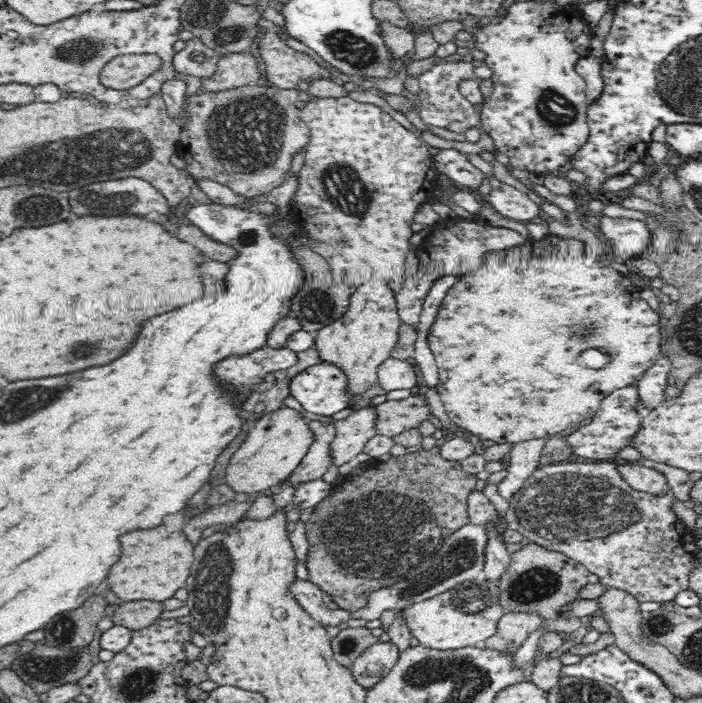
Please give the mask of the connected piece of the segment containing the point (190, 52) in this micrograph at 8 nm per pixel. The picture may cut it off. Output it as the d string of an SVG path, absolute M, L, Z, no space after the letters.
M194 38L186 42L184 49L175 53L171 67L175 71L192 76L210 76L219 62L217 54L210 50L200 39Z

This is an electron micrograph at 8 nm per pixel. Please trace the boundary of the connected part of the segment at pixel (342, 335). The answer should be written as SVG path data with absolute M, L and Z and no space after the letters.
M371 283L359 287L350 298L349 312L337 322L315 333L314 350L322 364L341 370L345 376L343 394L353 409L362 402L354 398L362 396L377 383L377 370L380 364L391 357L396 346L401 319L397 314L395 296L389 284Z

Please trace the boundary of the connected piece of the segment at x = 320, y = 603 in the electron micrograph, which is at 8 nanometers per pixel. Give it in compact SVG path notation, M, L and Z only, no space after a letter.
M298 580L292 586L294 597L300 606L310 615L314 622L324 626L324 628L334 628L340 624L346 624L351 618L350 612L344 610L342 607L332 610L324 598L322 598L322 590L310 580Z

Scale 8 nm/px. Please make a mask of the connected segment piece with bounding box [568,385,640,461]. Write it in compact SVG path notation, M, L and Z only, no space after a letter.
M627 386L612 391L601 402L598 412L595 412L592 422L568 436L572 443L576 459L592 461L615 461L620 448L630 446L631 436L637 431L640 415L631 406L639 399L636 386Z

